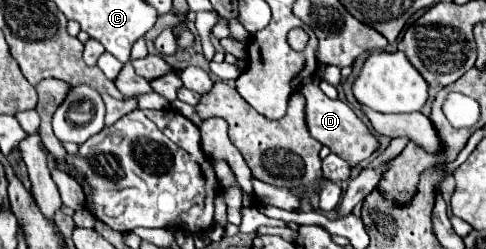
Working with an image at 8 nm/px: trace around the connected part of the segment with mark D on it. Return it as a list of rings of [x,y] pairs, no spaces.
[[[318,76],[306,78],[300,88],[300,94],[306,96],[306,124],[310,134],[322,142],[324,146],[328,146],[334,154],[338,154],[340,158],[348,160],[352,166],[360,164],[362,160],[366,160],[376,148],[378,148],[378,140],[368,132],[368,128],[364,126],[364,122],[354,114],[354,110],[344,104],[342,100],[330,100],[318,86]]]

